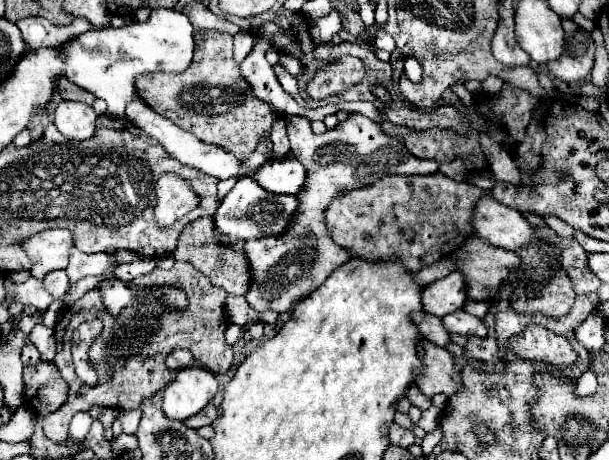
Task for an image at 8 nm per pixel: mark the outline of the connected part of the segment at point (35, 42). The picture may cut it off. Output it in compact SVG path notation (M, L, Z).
M28 17L16 21L16 25L22 31L24 41L30 45L30 49L42 49L42 47L62 47L68 41L76 39L80 33L86 33L92 29L92 25L86 19L74 19L66 27L52 25L48 19L40 17Z

